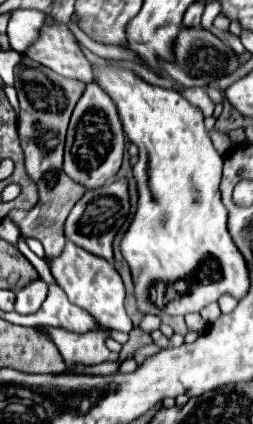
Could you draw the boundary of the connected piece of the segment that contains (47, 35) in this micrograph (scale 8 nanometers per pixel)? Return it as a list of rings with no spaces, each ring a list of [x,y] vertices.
[[[63,22],[43,24],[39,38],[27,48],[27,54],[65,78],[75,78],[87,84],[93,80],[89,60],[81,52],[69,26]]]

